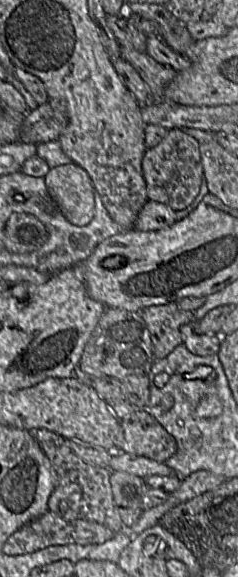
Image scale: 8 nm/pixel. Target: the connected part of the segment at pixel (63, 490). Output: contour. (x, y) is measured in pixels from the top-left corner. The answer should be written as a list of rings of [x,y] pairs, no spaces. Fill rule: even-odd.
[[[31,429],[31,436],[50,460],[56,474],[57,485],[48,499],[48,512],[66,520],[82,519],[107,526],[115,533],[125,530],[117,513],[110,484],[112,471],[107,467],[91,465],[78,457],[68,446],[65,438],[44,429]]]

